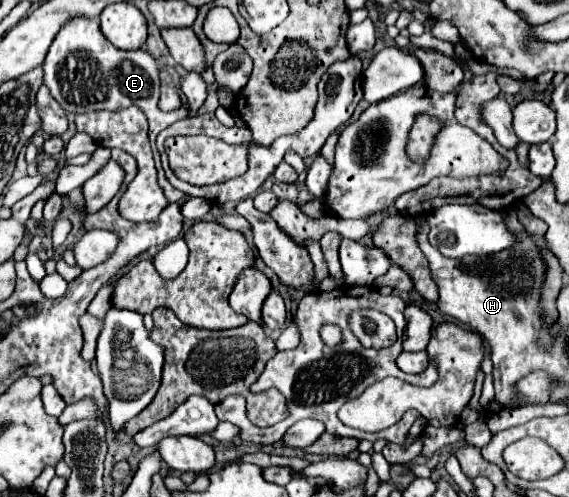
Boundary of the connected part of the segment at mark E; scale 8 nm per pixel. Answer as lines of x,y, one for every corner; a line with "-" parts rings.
74,18
70,20
54,38
50,52
46,56
44,62
44,84
48,86
52,98
56,98
56,102
60,102
60,106
64,108
64,112
92,112
92,110
114,110
114,104
118,102
120,108
126,108
130,104
136,104
144,110
144,114
148,116
150,122
150,144
154,154
158,156
156,148
154,148
154,140
158,136
160,130
168,128
170,124
174,124
176,120
182,120
188,116
186,108
178,108
176,112
160,112
158,110
158,98
160,98
160,82
158,82
158,66
156,60
146,52
146,50
120,50
116,46
112,46
100,32
100,20
98,18

